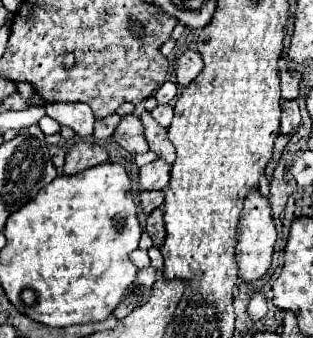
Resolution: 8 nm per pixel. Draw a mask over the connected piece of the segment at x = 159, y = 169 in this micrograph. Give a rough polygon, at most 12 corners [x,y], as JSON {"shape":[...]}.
{"shape":[[156,159],[140,167],[140,191],[166,189],[172,165]]}

